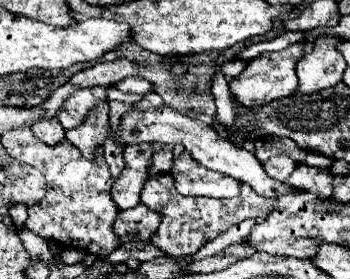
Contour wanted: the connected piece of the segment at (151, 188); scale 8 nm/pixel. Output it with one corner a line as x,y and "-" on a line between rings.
154,174
146,180
144,190
140,200
162,214
162,222
158,230
152,234
152,244
160,250
164,250
168,256
188,256
196,254
200,246
206,242
214,240
218,234
226,232
232,224
238,224
246,218
268,218
272,212
272,200
262,198
248,184
244,184
242,196
240,198
230,198
230,200
218,200
218,198
192,198
192,196
182,196
176,192
174,186
174,176
172,174

